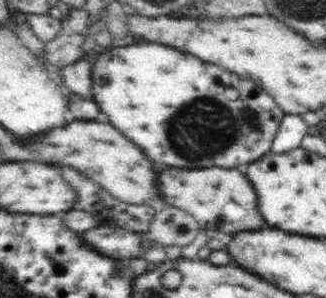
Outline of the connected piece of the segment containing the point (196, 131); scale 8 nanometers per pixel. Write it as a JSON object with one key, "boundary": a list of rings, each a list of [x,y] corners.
{"boundary":[[[158,43],[114,47],[100,53],[91,69],[92,95],[100,111],[152,161],[186,169],[238,167],[272,154],[272,142],[284,113],[257,83]]]}

